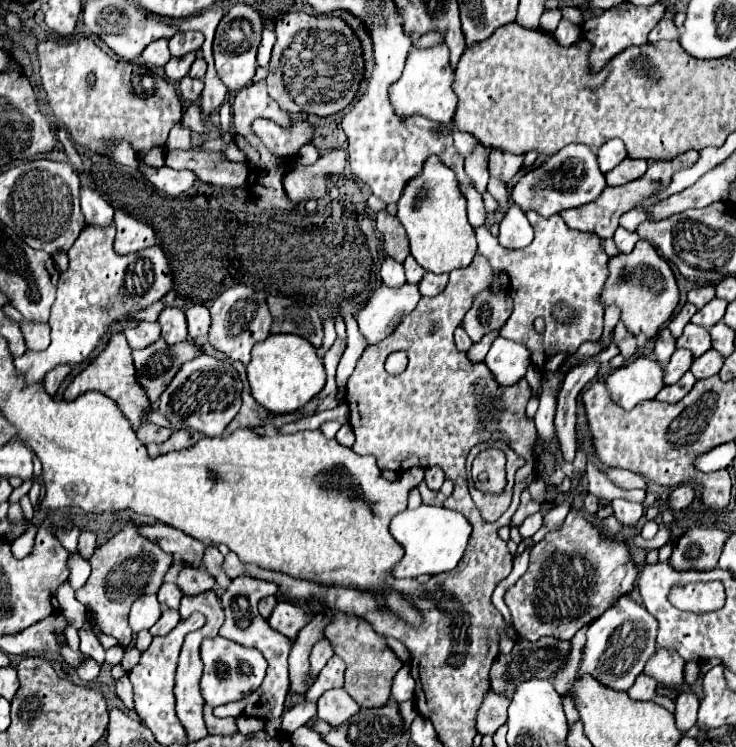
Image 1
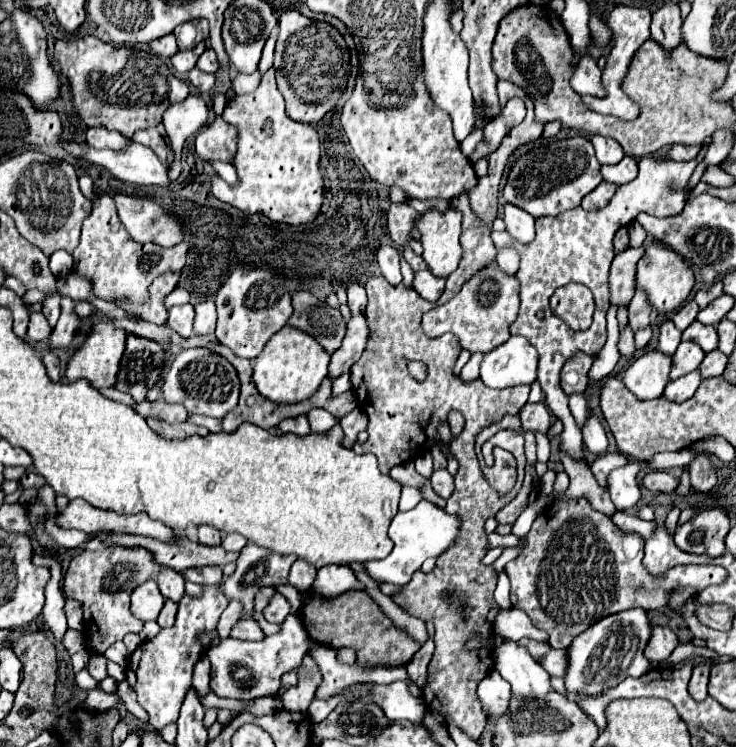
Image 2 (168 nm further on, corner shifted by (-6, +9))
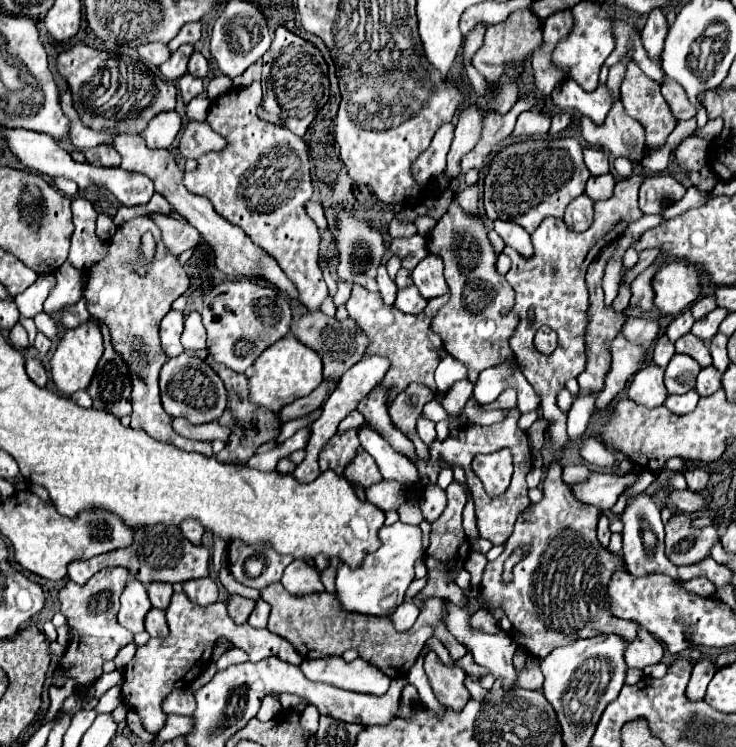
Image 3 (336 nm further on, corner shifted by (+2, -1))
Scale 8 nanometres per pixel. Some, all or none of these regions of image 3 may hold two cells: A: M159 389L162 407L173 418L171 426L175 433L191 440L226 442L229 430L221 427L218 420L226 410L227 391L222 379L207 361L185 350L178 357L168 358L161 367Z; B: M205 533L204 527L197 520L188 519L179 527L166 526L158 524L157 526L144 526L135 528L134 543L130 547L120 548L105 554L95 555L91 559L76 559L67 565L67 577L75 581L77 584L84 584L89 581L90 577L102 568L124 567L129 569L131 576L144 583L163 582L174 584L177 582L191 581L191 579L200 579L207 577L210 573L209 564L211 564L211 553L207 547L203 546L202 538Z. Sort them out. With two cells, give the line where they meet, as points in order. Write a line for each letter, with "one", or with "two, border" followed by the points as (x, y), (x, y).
A: two, border (172, 417), (182, 416), (194, 424), (213, 420), (217, 422)
B: two, border (179, 527), (179, 531), (186, 538), (194, 544), (201, 545)

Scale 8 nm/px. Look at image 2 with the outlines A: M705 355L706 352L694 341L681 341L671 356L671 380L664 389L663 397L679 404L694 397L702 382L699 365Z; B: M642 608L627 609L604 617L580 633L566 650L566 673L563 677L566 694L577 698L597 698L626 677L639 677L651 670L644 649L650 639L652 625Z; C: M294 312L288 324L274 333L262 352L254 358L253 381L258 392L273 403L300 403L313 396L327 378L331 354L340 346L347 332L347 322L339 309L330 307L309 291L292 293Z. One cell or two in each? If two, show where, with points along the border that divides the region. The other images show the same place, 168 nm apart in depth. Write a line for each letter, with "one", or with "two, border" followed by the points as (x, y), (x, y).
A: two, border (698, 370), (695, 369), (671, 380)
B: one
C: two, border (288, 324), (308, 333), (330, 354)

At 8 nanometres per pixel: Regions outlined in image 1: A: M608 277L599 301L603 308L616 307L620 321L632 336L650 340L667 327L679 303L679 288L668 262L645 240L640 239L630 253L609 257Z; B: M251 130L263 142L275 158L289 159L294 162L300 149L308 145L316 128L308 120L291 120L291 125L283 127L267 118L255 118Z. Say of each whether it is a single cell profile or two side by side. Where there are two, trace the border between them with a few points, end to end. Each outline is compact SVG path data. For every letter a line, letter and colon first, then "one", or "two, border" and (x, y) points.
A: one
B: one

